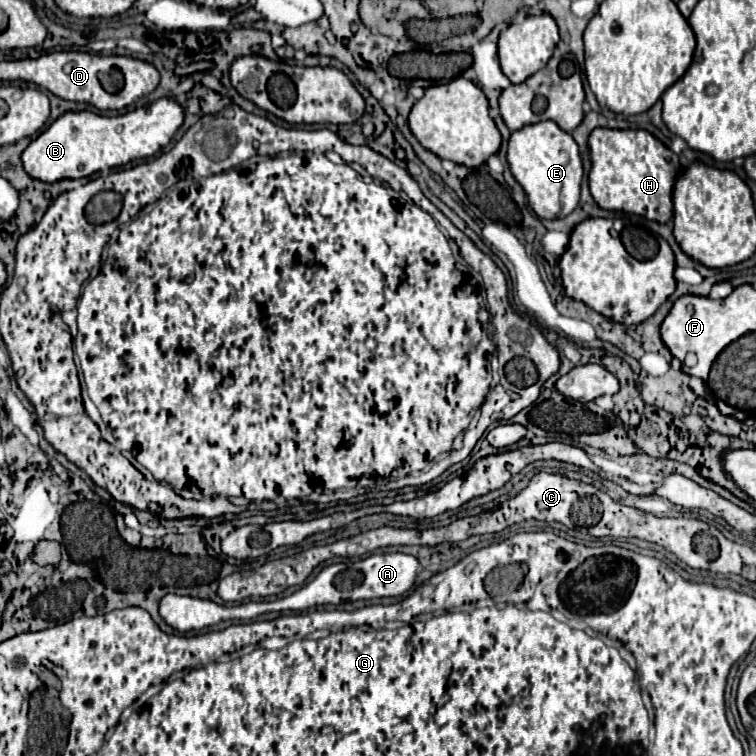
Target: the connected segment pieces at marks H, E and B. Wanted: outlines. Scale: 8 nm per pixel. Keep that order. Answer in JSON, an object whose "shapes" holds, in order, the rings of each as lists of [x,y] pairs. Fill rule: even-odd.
{"shapes":[[[[596,128],[588,140],[592,170],[590,192],[604,210],[646,216],[648,220],[666,224],[674,216],[672,190],[680,176],[680,158],[646,130],[610,130]]],[[[538,122],[512,132],[508,144],[508,164],[514,178],[524,188],[532,210],[540,218],[564,218],[578,206],[584,176],[580,150],[574,138],[560,130],[556,122]]],[[[160,98],[150,108],[136,108],[120,116],[98,116],[90,110],[66,112],[30,142],[22,154],[22,164],[30,178],[42,182],[86,178],[98,170],[118,168],[130,160],[154,156],[172,140],[182,122],[184,112],[172,98]]]]}

